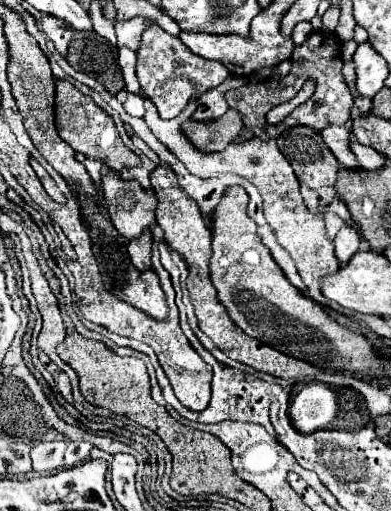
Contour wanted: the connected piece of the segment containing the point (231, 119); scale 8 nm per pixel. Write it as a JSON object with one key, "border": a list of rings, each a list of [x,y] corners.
{"border":[[[229,109],[221,119],[209,121],[209,123],[197,123],[187,121],[183,123],[183,133],[191,143],[195,143],[195,149],[203,153],[215,153],[223,151],[241,131],[241,115],[233,109]]]}

